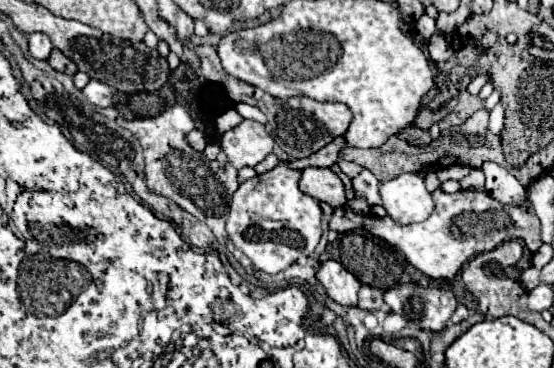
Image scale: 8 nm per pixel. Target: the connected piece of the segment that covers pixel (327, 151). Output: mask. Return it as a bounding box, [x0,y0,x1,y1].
[290,136,346,170]

